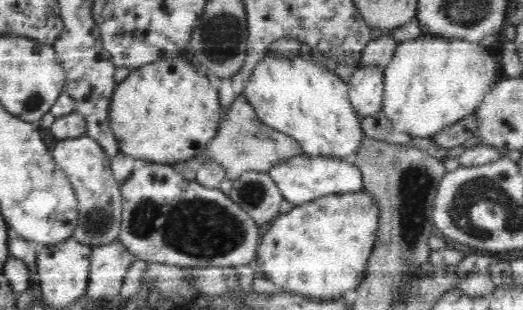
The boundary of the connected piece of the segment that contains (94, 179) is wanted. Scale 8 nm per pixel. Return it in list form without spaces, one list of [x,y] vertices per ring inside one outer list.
[[[86,135],[58,141],[52,148],[57,166],[71,181],[79,201],[79,221],[73,239],[87,247],[101,247],[119,239],[122,224],[123,197],[120,184],[115,180],[111,159],[102,146]]]

